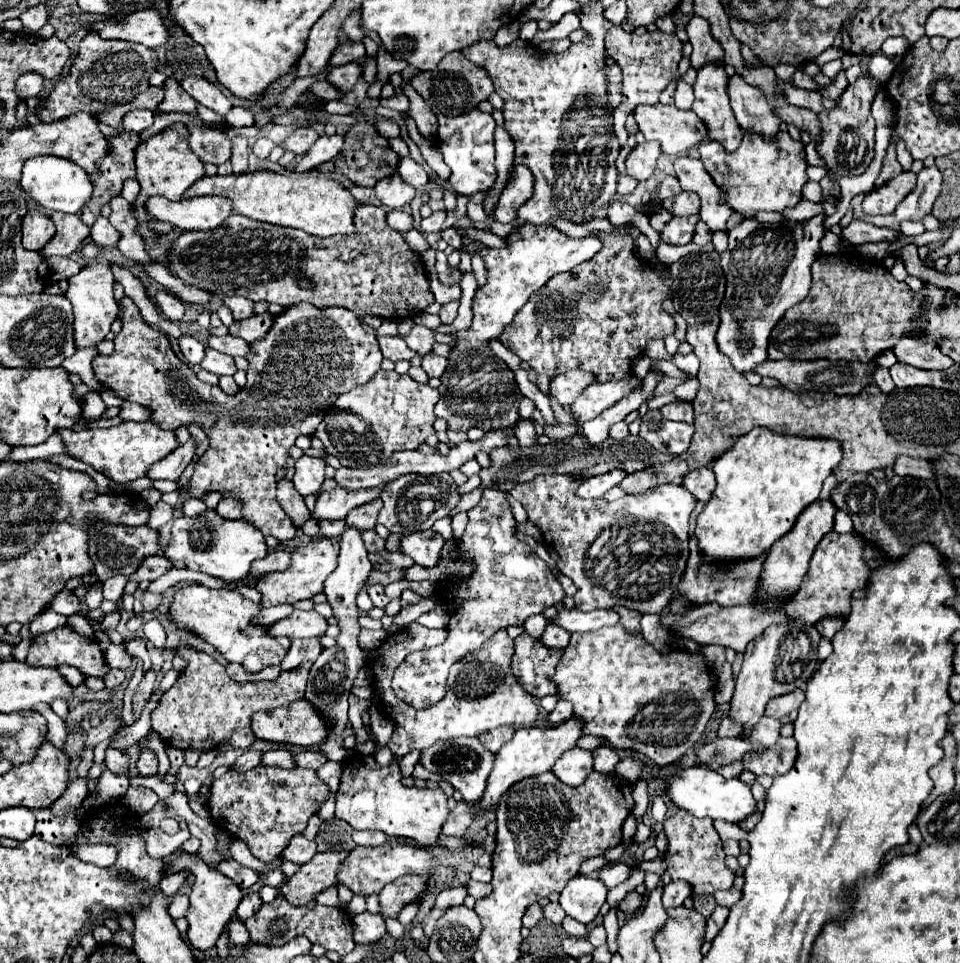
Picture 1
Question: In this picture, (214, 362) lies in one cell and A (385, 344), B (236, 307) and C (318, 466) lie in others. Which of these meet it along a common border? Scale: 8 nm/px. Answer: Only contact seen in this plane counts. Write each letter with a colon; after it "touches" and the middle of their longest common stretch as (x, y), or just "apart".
A: apart
B: apart
C: apart

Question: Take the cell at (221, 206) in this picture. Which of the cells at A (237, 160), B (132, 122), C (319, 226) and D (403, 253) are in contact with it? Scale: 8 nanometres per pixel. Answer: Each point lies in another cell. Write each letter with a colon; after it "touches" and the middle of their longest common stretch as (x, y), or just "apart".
A: apart
B: apart
C: touches (213, 195)
D: touches (210, 228)

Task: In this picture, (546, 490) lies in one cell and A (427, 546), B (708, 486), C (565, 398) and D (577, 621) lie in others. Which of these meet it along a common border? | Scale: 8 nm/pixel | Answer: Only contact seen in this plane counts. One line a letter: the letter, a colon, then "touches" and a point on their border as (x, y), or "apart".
A: apart
B: touches (689, 492)
C: apart
D: touches (592, 610)

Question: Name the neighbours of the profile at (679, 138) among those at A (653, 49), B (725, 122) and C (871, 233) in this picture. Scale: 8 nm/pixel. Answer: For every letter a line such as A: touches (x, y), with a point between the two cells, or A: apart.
A: touches (648, 104)
B: touches (701, 120)
C: apart

